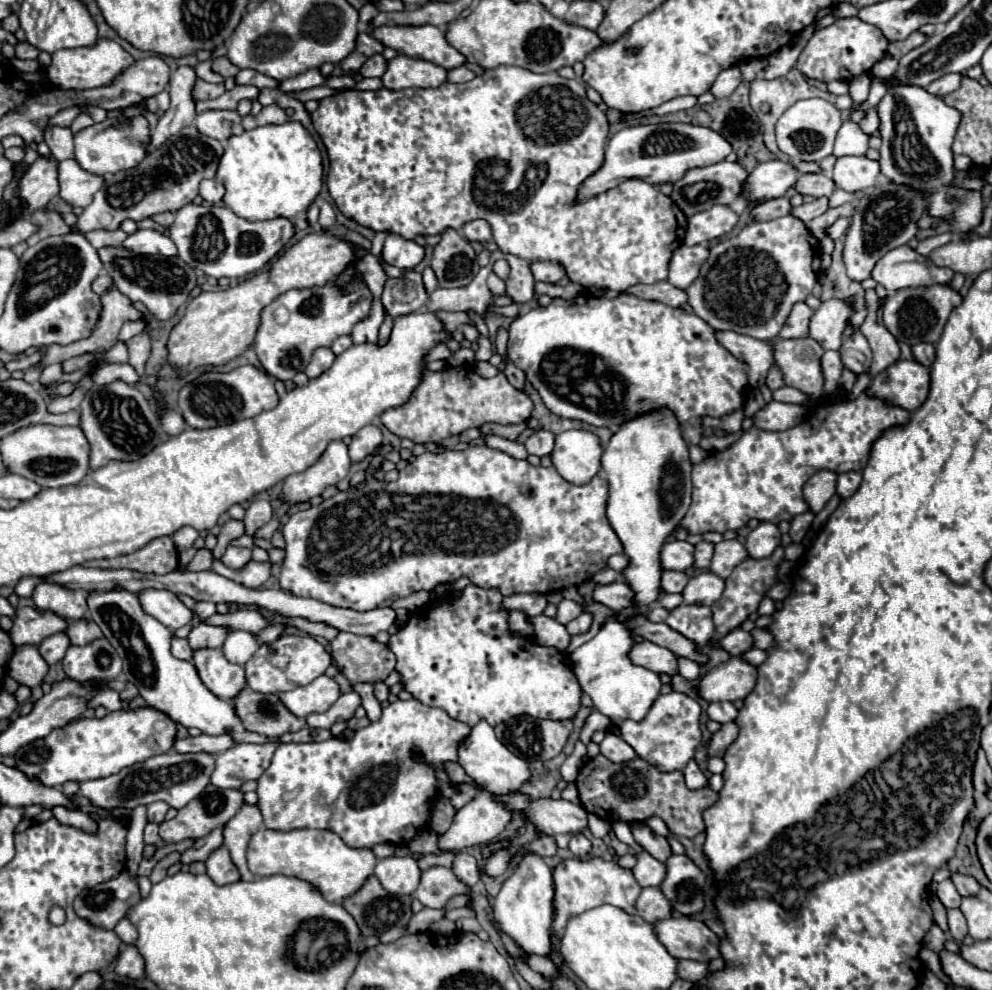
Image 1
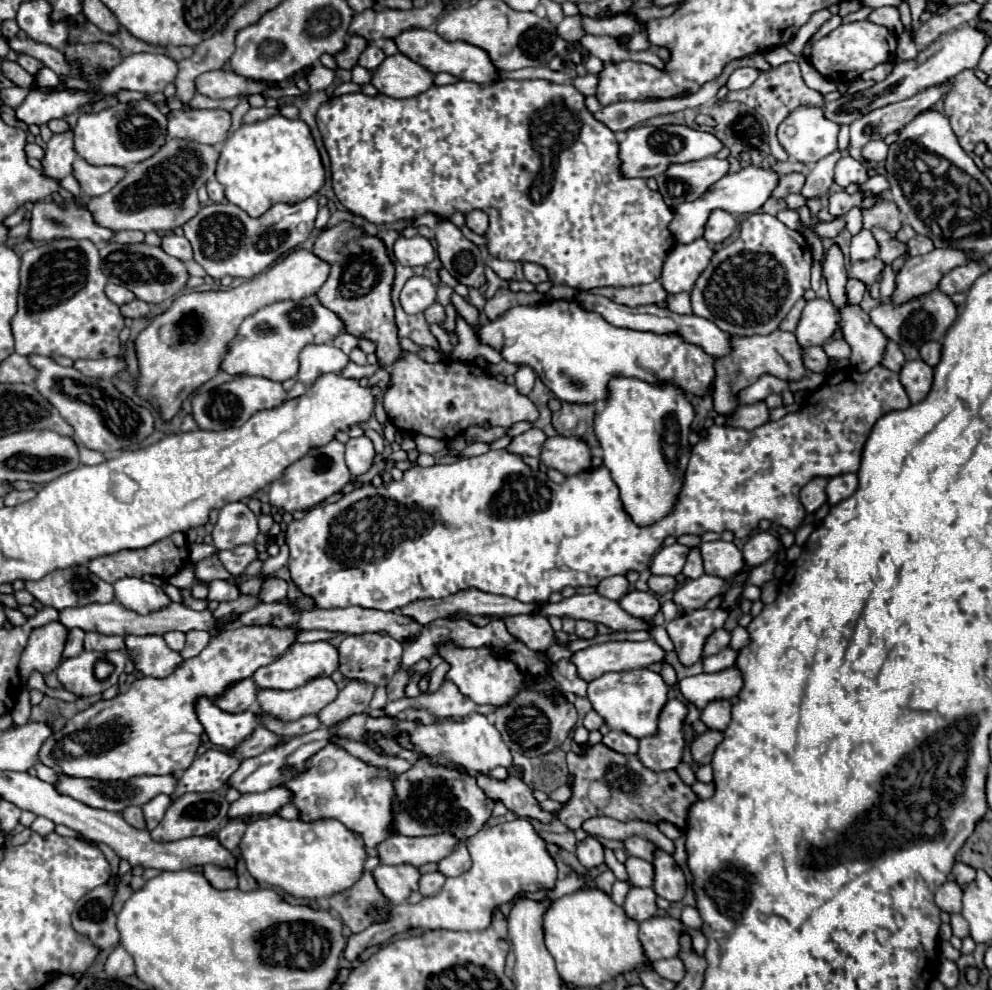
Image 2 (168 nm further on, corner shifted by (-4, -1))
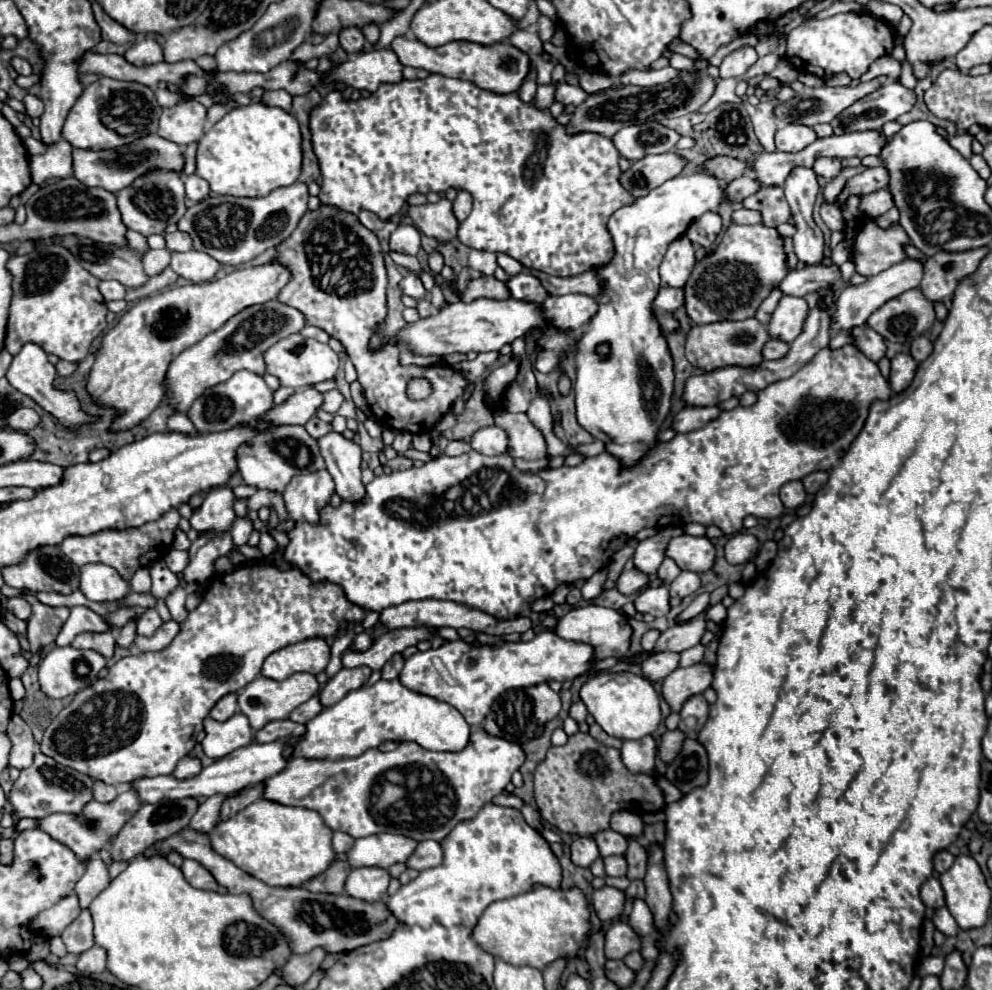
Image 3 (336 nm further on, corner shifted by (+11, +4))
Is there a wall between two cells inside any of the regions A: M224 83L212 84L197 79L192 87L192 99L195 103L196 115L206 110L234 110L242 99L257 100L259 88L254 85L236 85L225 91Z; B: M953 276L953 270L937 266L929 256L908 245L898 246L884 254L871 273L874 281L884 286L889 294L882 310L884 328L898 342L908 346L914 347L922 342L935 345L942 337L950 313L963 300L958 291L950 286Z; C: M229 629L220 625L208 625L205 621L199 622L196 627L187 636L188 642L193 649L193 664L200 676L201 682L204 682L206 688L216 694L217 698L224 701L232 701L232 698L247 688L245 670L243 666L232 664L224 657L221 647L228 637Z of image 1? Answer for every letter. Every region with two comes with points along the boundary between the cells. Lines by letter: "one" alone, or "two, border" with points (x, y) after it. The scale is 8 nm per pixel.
A: two, border (224, 90), (217, 97), (195, 103)
B: two, border (948, 283), (909, 286), (888, 293)
C: two, border (220, 648), (198, 647), (193, 650)

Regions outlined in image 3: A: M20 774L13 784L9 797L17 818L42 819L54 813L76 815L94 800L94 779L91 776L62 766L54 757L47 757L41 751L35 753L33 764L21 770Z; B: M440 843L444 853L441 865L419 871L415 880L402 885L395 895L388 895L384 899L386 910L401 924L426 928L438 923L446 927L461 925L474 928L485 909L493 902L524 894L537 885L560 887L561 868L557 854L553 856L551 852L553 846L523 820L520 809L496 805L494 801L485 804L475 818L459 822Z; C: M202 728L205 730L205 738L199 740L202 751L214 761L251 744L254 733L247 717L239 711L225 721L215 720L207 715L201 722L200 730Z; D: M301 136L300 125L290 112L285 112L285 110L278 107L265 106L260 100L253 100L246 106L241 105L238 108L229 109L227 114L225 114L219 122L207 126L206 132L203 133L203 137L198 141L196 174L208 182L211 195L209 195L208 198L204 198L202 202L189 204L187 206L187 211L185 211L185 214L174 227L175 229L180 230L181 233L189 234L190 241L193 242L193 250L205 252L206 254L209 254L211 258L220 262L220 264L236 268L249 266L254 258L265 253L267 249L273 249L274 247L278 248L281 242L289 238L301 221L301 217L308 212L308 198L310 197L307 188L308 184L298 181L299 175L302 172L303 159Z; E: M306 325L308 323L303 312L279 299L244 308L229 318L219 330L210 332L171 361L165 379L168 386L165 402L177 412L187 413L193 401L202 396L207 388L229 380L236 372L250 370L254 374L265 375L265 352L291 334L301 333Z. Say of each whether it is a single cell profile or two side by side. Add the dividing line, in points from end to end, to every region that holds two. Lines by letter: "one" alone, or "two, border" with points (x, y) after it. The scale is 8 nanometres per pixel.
A: one
B: one
C: one
D: two, border (297, 181), (286, 186), (276, 187), (265, 195), (256, 197), (211, 194)
E: one

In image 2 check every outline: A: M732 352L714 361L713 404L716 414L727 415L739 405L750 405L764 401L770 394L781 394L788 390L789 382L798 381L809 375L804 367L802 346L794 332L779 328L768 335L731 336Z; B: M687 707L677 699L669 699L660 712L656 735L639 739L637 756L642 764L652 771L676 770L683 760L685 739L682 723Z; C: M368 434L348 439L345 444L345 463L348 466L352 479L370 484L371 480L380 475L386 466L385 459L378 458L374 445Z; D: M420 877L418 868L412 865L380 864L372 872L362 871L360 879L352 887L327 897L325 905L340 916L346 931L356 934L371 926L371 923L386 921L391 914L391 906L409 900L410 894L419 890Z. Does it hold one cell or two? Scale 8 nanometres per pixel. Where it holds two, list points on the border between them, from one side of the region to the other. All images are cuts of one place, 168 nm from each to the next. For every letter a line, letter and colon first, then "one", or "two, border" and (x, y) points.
A: two, border (789, 381), (773, 374), (762, 374), (736, 395), (736, 399), (741, 404)
B: one
C: two, border (376, 458), (365, 472), (353, 476)
D: two, border (372, 872), (371, 874), (379, 892), (391, 905)

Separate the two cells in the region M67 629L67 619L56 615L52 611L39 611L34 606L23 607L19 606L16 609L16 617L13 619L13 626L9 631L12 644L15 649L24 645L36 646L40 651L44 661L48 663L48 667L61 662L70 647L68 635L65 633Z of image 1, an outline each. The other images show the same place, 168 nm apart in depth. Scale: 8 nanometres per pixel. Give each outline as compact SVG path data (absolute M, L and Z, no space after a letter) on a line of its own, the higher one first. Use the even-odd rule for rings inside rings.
M19 606L9 636L15 649L24 645L37 647L47 636L65 633L66 629L67 619L56 615L55 612L39 611L34 606Z
M59 632L47 636L37 647L44 661L48 663L48 667L52 667L52 665L62 661L70 645L68 635Z

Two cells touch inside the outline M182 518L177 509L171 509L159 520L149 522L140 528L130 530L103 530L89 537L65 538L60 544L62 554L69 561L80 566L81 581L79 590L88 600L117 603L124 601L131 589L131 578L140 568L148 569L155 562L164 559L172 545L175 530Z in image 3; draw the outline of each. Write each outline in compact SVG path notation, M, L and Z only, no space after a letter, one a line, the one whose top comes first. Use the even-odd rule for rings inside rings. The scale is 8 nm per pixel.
M171 509L163 514L159 520L149 522L140 528L130 530L103 530L97 534L91 534L89 537L70 537L65 538L60 544L62 554L65 554L69 561L76 566L83 567L91 563L106 564L117 570L123 578L131 581L133 575L140 568L148 569L155 562L164 559L172 545L175 536L175 530L182 518L177 509Z
M91 563L80 567L79 590L88 600L117 603L124 601L131 589L130 581L125 580L117 570L106 564Z

